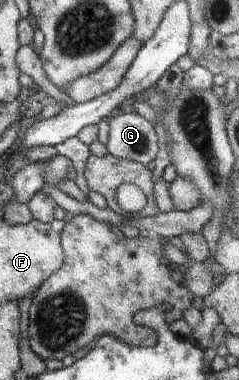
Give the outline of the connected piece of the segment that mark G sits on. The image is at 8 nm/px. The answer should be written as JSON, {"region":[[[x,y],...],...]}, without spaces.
{"region":[[[134,112],[112,114],[105,118],[109,126],[106,150],[119,159],[148,164],[158,154],[158,139],[151,122]]]}

